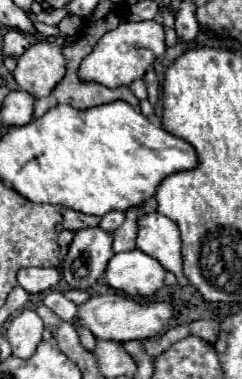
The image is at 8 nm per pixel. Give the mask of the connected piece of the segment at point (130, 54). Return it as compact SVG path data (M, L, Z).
M158 20L144 22L122 22L118 28L106 32L94 50L82 60L78 68L78 76L82 82L96 82L106 88L128 86L134 80L142 78L146 68L166 52L164 42L164 24Z

